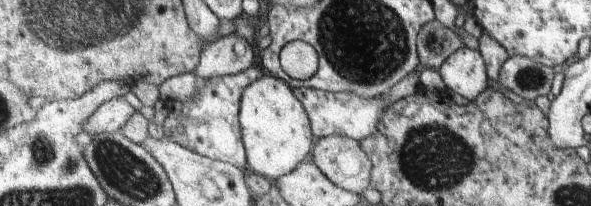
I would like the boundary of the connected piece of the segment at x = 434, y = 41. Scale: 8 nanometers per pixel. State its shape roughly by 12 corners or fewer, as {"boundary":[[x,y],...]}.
{"boundary":[[440,20],[419,34],[421,68],[441,70],[464,38]]}

